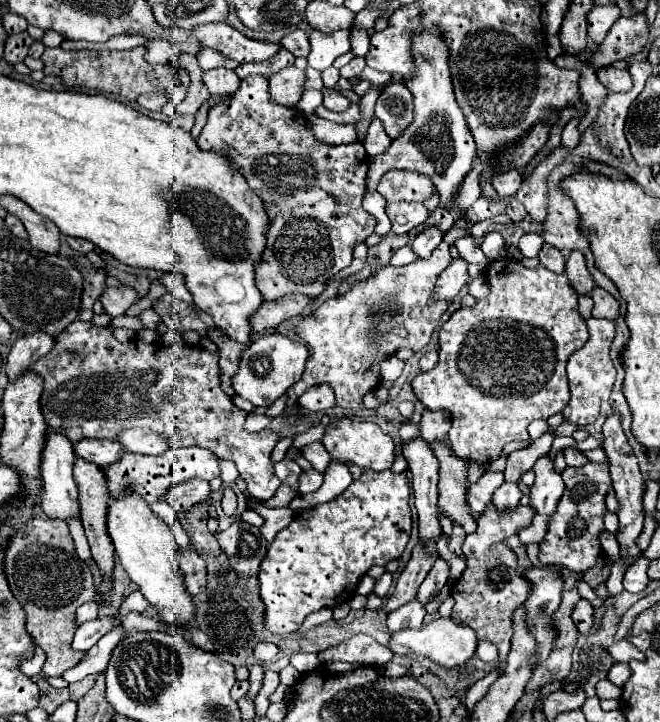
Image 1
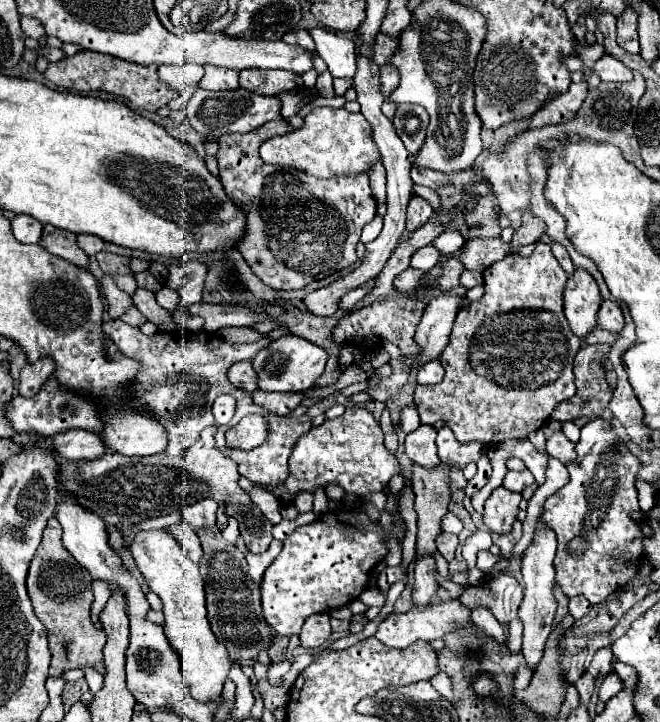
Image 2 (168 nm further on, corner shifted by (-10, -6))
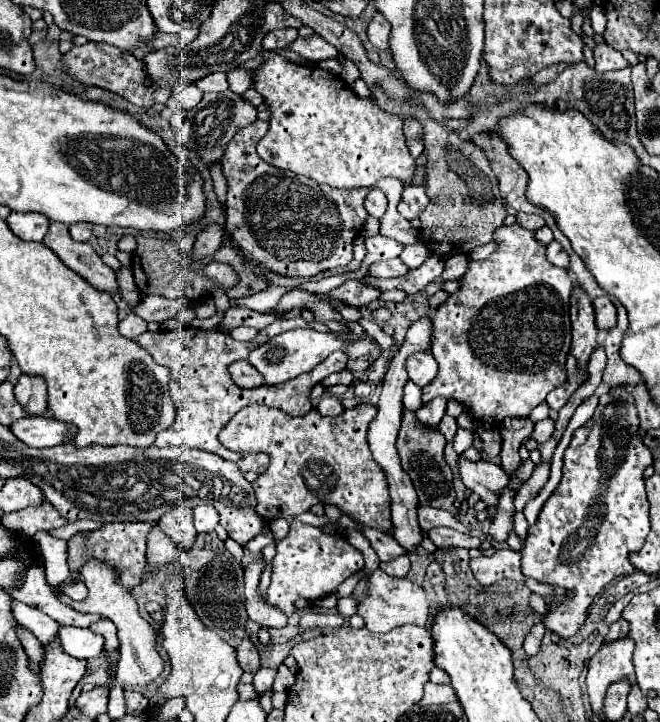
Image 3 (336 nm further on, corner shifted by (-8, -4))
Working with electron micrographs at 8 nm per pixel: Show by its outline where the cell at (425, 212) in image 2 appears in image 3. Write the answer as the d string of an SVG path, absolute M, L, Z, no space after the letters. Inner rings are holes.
M406 186L402 192L402 200L398 204L398 212L406 218L418 218L420 212L428 206L428 196L424 192L424 186Z

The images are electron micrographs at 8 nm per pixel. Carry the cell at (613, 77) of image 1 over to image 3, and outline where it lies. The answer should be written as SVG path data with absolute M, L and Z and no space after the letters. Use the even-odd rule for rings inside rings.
M608 44L596 46L594 60L596 60L596 70L600 70L600 72L612 72L612 70L620 70L620 68L628 66L624 56L618 50L610 48Z

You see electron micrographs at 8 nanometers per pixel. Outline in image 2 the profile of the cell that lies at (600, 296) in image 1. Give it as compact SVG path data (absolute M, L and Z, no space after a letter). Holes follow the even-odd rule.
M612 300L602 302L598 310L598 326L612 334L618 334L624 328L624 316L618 302L612 302Z

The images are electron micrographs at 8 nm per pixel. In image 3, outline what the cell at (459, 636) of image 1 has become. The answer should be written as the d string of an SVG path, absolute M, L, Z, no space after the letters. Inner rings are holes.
M376 570L370 576L370 592L364 600L358 602L358 614L364 618L366 628L380 634L390 632L396 626L404 626L404 624L424 626L428 620L428 610L430 610L430 602L420 586L416 586L406 578L392 578L382 570Z

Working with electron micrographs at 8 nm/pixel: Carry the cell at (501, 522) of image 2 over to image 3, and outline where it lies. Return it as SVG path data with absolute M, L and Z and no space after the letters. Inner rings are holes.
M460 458L460 476L466 488L480 496L486 506L496 508L500 502L500 490L510 482L510 476L494 462L470 462Z

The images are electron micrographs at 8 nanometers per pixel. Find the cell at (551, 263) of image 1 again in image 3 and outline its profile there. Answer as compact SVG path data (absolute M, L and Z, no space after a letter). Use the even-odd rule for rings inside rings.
M554 240L548 244L548 250L546 250L546 258L554 264L554 266L560 266L560 268L568 268L570 260L568 260L568 254L566 250Z

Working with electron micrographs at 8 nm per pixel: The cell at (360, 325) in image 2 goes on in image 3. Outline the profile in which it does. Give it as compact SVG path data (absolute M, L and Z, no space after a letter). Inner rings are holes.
M400 258L378 262L370 266L370 274L378 278L398 278L398 276L404 276L406 272L408 268L404 268L404 262L400 262Z

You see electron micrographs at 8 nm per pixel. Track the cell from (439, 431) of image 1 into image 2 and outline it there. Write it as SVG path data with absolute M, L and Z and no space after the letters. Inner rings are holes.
M448 426L438 430L436 446L438 446L440 460L448 462L450 466L460 466L460 468L464 468L468 462L478 462L480 456L484 456L486 450L488 450L480 442L478 444L476 442L470 442L470 444L458 442L454 432L450 432Z

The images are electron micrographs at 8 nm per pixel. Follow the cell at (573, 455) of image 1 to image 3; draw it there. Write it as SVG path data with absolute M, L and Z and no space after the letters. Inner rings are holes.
M548 418L544 422L538 422L534 426L534 432L532 432L532 438L538 442L538 444L544 444L546 440L550 440L554 434L554 422Z

